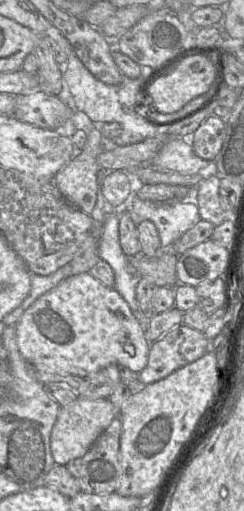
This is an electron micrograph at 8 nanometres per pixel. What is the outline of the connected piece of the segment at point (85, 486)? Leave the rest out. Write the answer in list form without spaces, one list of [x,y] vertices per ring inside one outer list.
[[[116,416],[84,456],[65,465],[76,479],[81,492],[89,494],[116,492],[120,477],[121,431],[121,419]]]

